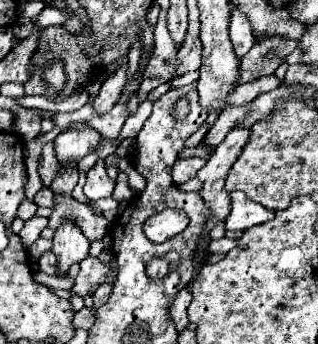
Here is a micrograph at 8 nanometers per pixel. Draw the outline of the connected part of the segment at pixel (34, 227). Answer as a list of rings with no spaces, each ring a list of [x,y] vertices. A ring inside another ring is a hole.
[[[32,217],[30,221],[26,221],[24,229],[22,229],[18,235],[22,237],[24,245],[30,247],[30,245],[40,237],[40,231],[42,231],[46,225],[48,225],[48,219],[46,219],[46,217]]]

